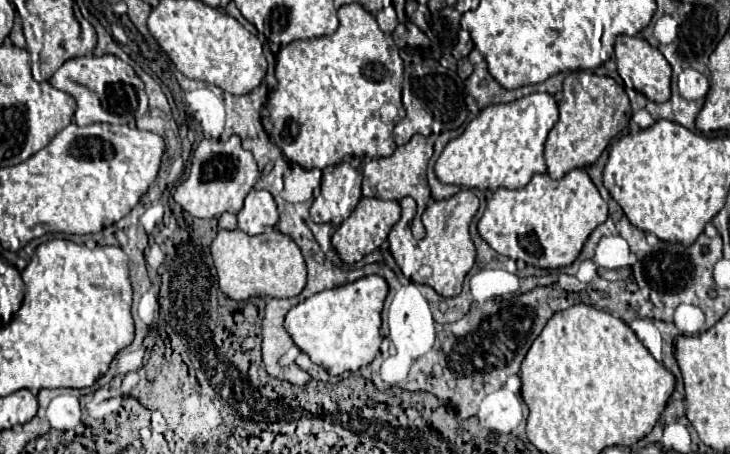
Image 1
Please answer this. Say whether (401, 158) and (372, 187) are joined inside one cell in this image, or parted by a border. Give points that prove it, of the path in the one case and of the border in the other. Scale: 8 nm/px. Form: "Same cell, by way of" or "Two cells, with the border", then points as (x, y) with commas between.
Same cell, by way of (372, 183)

